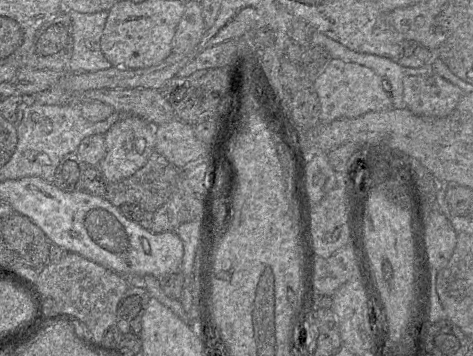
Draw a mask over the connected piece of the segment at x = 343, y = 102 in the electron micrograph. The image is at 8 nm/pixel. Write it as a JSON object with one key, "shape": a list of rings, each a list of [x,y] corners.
{"shape":[[[331,59],[313,82],[320,102],[320,123],[330,123],[341,118],[355,118],[370,111],[393,108],[391,92],[383,89],[382,81],[381,76],[366,66]]]}

